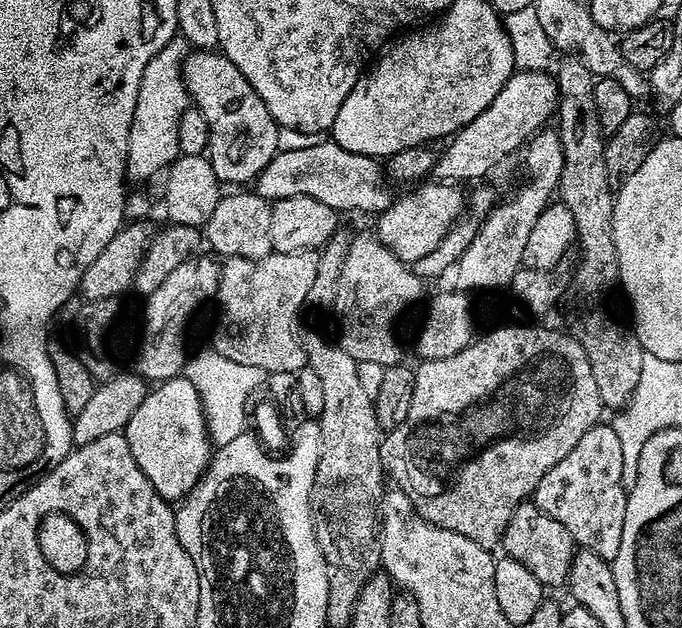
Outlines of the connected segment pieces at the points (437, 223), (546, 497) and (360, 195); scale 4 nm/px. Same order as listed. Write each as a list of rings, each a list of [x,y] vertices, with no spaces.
[[[420,182],[415,185],[405,196],[400,196],[396,201],[389,203],[375,217],[375,235],[399,260],[405,264],[415,265],[446,238],[446,234],[461,219],[466,208],[466,192],[455,188],[452,182]]]
[[[609,423],[595,424],[582,436],[558,463],[543,475],[542,481],[533,492],[533,501],[544,513],[550,514],[570,531],[572,539],[585,551],[598,554],[606,561],[612,561],[618,554],[619,543],[622,542],[622,527],[625,521],[627,489],[621,482],[622,478],[622,444],[618,434]]]
[[[333,140],[308,144],[305,148],[286,148],[277,151],[254,181],[254,191],[263,200],[275,202],[282,198],[310,196],[337,212],[360,210],[371,214],[379,213],[382,205],[387,203],[388,197],[382,186],[382,168],[381,165],[379,168],[375,157],[348,151]]]

